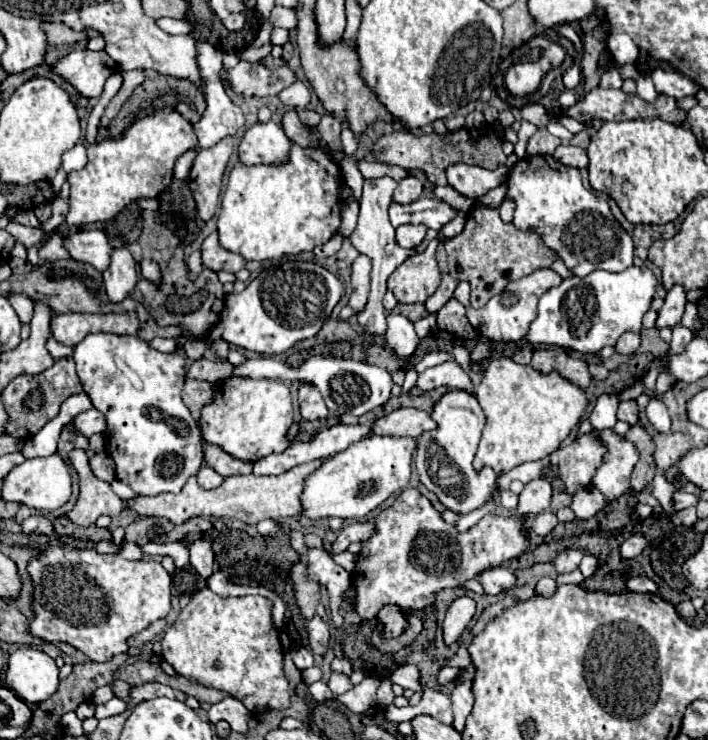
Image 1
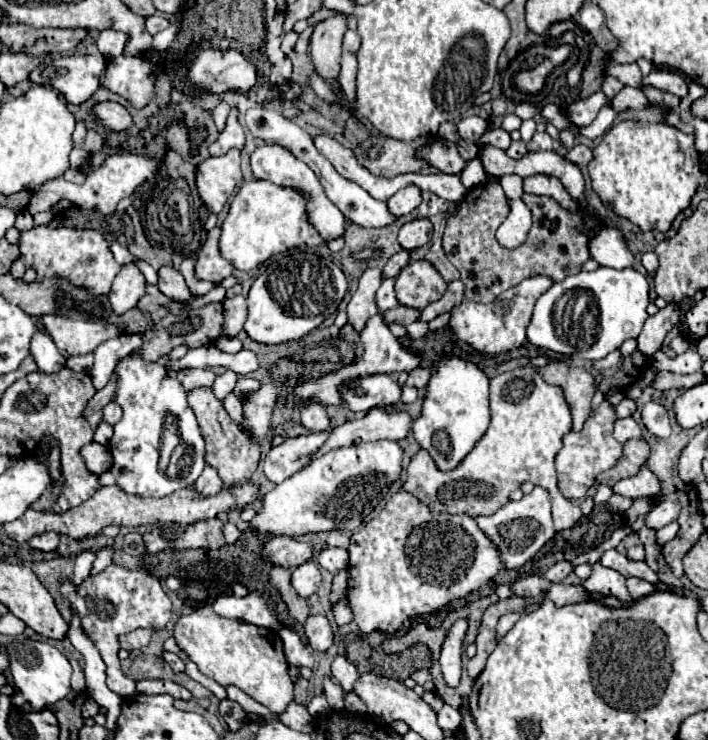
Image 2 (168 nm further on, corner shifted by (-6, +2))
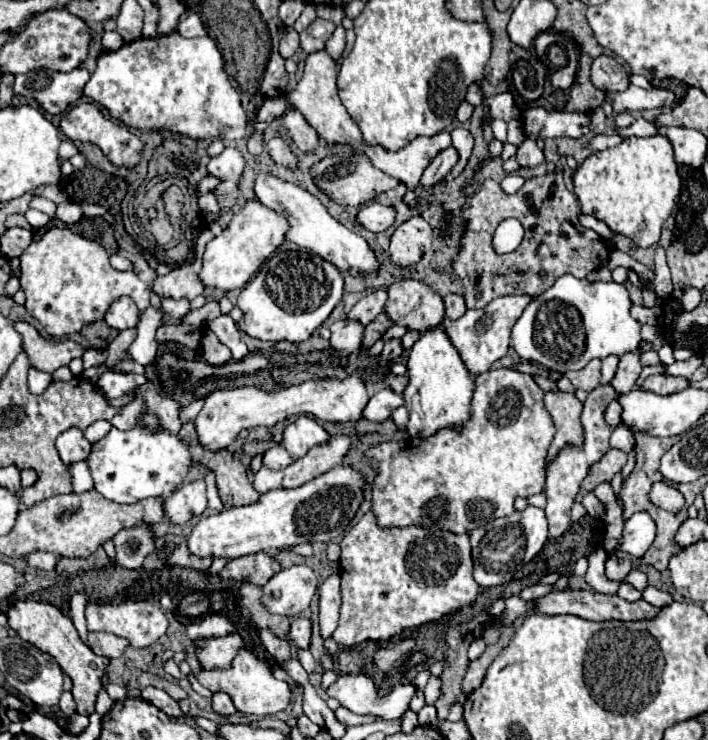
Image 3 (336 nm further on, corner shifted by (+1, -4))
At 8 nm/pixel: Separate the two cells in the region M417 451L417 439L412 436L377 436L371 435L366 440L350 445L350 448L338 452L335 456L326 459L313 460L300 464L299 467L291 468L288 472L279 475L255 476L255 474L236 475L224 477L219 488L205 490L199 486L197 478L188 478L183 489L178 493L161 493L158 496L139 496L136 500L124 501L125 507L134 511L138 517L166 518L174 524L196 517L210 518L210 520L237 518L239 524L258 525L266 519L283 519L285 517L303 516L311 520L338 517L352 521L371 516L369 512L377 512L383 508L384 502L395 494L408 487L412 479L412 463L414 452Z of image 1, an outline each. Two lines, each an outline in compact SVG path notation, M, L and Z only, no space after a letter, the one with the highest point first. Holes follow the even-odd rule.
M371 435L324 459L321 468L307 477L301 496L302 516L313 521L330 517L360 521L371 516L371 510L377 512L388 498L395 498L395 494L411 484L409 479L412 479L410 473L416 451L417 439L412 436Z
M324 459L313 460L291 468L279 475L255 476L255 474L224 477L219 488L205 490L199 486L197 478L188 478L183 489L178 493L161 493L158 496L139 496L136 500L124 501L125 507L134 511L138 517L166 518L174 524L196 517L210 518L210 520L237 518L239 524L258 525L266 519L283 519L285 517L301 516L303 506L301 496L305 488L307 477L321 468Z

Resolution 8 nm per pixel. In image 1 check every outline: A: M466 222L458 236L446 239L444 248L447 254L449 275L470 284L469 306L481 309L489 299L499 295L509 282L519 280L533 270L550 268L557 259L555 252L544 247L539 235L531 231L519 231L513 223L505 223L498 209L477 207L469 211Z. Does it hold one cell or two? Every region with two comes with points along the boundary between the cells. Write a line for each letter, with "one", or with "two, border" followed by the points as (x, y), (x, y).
A: one

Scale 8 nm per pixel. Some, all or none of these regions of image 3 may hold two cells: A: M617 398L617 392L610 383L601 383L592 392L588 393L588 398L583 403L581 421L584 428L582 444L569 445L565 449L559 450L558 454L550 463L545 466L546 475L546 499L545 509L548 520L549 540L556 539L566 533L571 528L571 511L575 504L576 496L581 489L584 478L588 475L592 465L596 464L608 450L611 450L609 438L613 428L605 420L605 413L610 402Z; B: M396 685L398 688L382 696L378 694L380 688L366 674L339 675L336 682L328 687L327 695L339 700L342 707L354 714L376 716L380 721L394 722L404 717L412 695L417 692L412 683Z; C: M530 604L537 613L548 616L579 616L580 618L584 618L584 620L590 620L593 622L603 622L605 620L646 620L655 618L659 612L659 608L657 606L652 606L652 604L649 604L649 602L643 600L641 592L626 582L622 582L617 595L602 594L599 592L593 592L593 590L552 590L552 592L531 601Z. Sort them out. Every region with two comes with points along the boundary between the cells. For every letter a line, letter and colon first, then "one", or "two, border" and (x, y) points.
A: one
B: one
C: two, border (617, 595), (629, 601), (641, 598)

